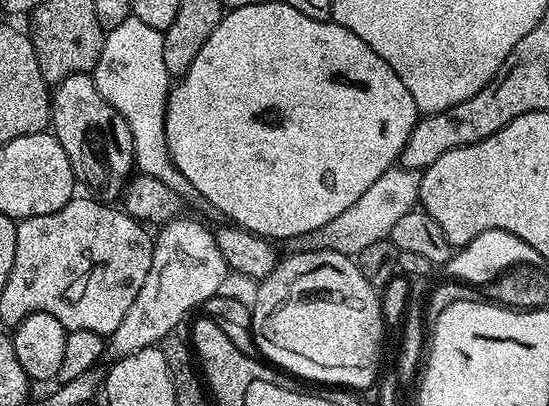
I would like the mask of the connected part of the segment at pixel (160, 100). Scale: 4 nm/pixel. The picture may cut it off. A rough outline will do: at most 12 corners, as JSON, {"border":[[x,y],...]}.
{"border":[[133,16],[103,39],[92,73],[128,122],[137,171],[183,201],[171,162],[172,80],[163,33]]}

